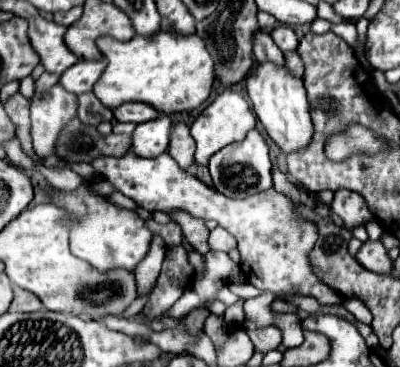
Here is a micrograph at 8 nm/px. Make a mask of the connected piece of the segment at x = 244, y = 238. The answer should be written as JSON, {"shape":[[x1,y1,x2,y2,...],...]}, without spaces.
{"shape":[[128,151,124,157,98,157,94,159,94,169,108,179,118,191,134,199,140,207,148,211,162,211,172,213,176,209,186,211,198,219,216,219,220,227,230,231,238,241,240,251,240,269,246,275,248,283,260,289,262,297,252,297,244,301,244,329,252,331,258,327,274,325,282,331,282,345,292,349,302,345,304,335,300,331,300,317,294,313,276,313,272,311,272,301,280,299,282,295,306,295,314,297,322,305,336,305,342,303,342,295,336,293,332,287,322,283,310,267,310,251,318,239,318,227,312,221,304,221,296,215,294,201,276,189,268,189,246,199,228,199,216,189,210,189,202,183,196,175,180,169,178,163,168,155,162,153,154,159,142,159]]}

